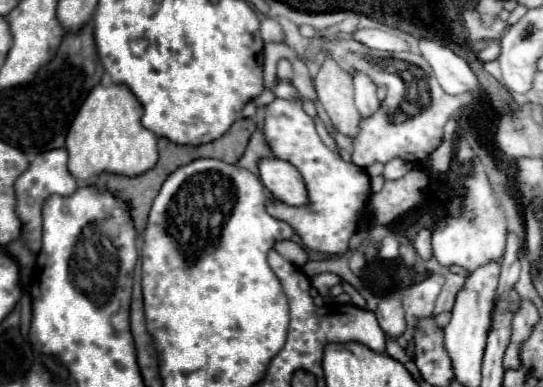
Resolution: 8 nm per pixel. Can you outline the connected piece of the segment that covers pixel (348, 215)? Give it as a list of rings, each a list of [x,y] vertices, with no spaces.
[[[274,98],[264,106],[264,140],[272,150],[272,156],[286,160],[298,168],[304,176],[310,204],[304,208],[286,206],[282,202],[268,202],[268,212],[288,222],[302,238],[308,250],[318,250],[324,254],[344,254],[348,250],[348,240],[358,228],[358,212],[366,206],[370,196],[370,178],[364,168],[344,162],[338,154],[324,146],[320,140],[314,120],[302,110],[302,102],[296,98],[282,100]]]

